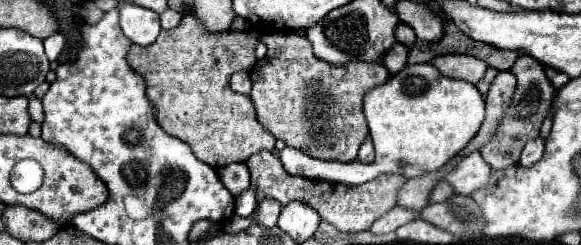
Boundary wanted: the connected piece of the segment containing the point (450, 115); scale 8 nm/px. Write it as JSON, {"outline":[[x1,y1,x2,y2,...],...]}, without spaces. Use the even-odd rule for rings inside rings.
{"outline":[[414,64,406,66,386,84,376,86,366,94,364,116,376,148,376,160,372,164,320,162,286,146,278,154,282,166,294,176,332,180,346,186,360,186,380,174,418,178,428,172,436,172,460,154,480,130,484,122,484,98,470,82,446,78,432,64]]}

